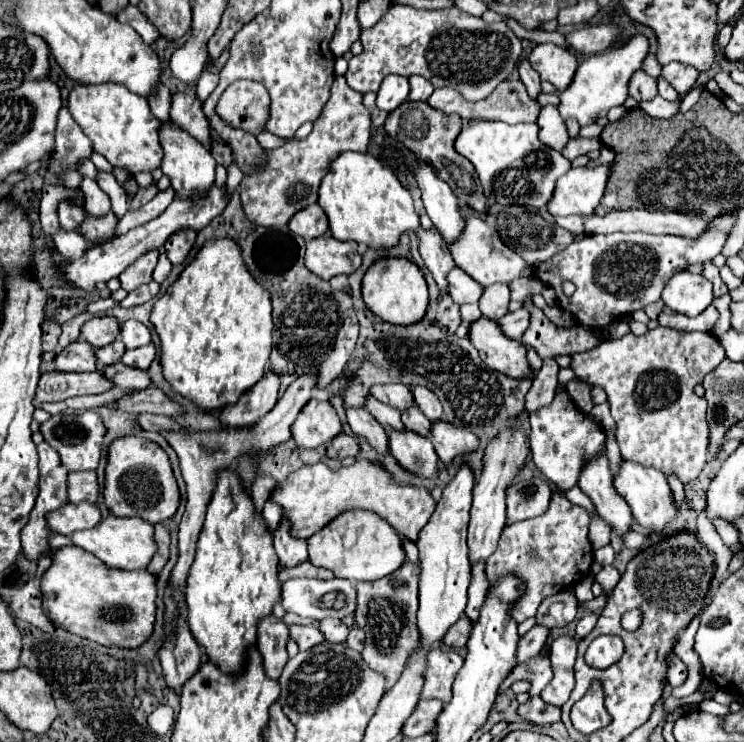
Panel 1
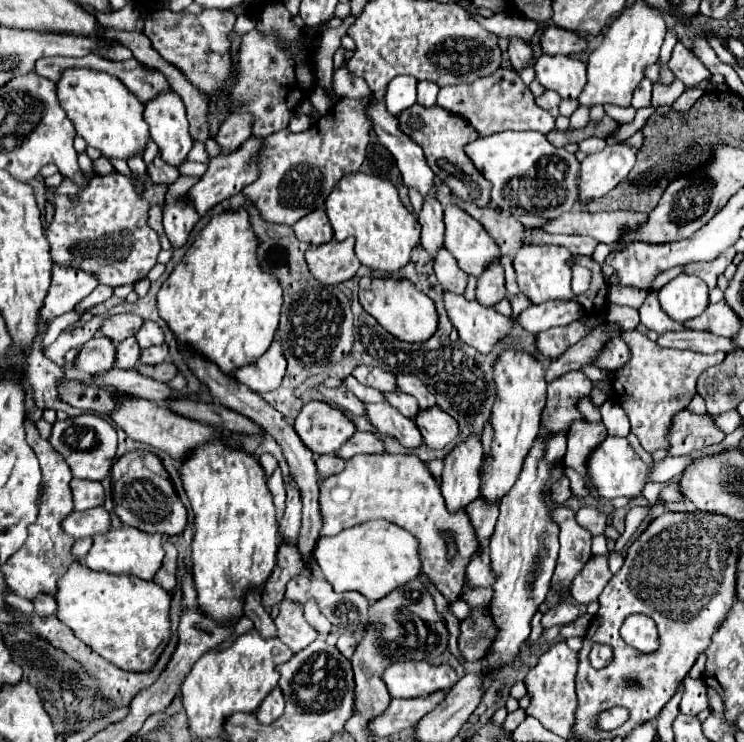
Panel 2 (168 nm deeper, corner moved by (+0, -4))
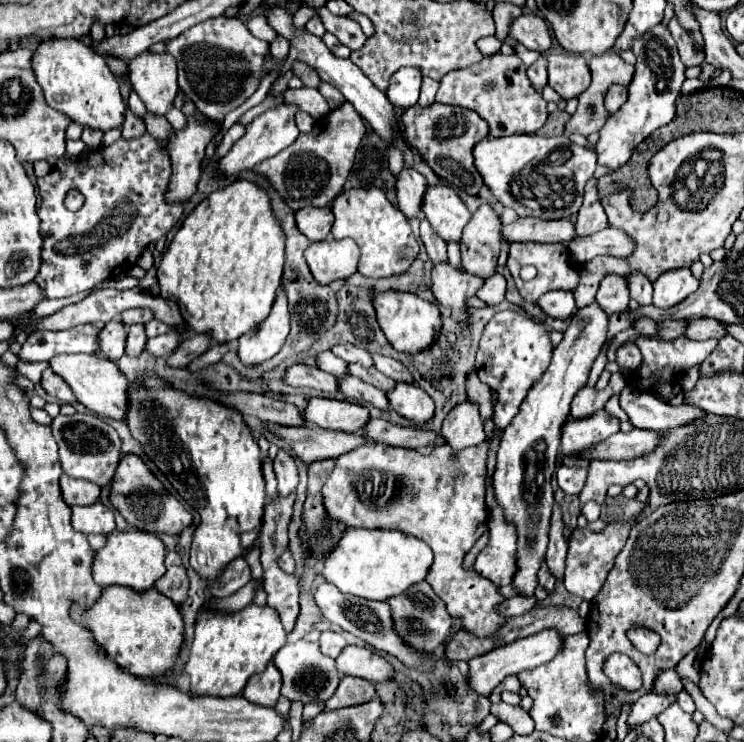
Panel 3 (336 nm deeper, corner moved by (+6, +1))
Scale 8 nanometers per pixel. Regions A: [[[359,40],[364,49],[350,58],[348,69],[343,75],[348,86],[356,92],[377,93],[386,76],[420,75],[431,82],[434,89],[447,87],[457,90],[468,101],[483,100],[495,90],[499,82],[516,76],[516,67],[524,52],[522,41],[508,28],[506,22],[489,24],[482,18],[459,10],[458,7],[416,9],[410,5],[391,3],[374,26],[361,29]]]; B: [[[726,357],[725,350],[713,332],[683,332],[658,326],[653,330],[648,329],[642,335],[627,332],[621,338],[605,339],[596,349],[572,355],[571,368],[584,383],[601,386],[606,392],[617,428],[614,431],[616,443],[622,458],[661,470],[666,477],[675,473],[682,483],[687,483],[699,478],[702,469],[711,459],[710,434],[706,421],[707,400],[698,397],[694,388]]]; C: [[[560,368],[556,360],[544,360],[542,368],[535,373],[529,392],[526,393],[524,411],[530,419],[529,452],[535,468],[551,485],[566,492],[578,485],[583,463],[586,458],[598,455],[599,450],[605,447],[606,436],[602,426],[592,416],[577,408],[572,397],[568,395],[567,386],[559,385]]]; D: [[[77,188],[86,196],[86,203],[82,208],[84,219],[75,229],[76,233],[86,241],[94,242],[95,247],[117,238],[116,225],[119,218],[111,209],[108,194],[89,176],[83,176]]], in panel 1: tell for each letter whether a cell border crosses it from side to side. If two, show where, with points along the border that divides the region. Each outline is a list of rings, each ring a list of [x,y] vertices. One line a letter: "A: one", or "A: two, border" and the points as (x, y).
A: one
B: one
C: two, border (560, 385), (548, 403), (539, 406), (528, 414)
D: two, border (84, 207), (94, 216), (100, 216), (111, 209)

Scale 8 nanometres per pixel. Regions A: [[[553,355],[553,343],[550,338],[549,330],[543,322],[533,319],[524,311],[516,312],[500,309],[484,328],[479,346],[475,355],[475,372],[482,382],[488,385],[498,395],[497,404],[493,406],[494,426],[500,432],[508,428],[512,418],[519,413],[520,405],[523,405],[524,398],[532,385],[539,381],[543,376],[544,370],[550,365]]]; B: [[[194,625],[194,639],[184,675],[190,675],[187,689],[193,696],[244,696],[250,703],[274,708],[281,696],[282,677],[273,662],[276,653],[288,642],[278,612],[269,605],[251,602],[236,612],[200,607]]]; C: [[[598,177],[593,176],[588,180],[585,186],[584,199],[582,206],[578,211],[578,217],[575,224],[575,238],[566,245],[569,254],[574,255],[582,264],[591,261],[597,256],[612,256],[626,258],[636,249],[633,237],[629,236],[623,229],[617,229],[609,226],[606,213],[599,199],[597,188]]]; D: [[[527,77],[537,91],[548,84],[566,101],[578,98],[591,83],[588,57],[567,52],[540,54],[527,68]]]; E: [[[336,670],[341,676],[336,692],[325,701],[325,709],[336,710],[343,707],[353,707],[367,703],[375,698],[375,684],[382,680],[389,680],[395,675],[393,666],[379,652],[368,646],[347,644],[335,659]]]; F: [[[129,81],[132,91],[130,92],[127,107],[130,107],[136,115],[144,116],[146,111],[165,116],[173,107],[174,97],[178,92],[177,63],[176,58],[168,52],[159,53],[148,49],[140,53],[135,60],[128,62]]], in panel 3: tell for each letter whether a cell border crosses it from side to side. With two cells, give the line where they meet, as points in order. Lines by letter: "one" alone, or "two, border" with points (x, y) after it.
A: one
B: two, border (272, 661), (246, 683), (242, 692), (243, 695)
C: two, border (608, 226), (586, 236), (575, 236)
D: two, border (546, 54), (548, 63), (547, 83)
E: two, border (341, 678), (350, 675), (367, 679), (374, 684)
F: two, border (132, 85), (140, 98), (146, 110)

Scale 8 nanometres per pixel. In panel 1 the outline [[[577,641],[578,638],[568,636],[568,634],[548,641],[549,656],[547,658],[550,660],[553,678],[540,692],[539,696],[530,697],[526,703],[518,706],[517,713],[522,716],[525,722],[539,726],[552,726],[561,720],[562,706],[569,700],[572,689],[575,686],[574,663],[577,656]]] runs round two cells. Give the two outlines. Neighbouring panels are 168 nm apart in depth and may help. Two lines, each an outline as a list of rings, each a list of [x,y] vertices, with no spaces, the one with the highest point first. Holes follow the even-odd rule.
[[[568,634],[548,641],[547,658],[550,660],[553,678],[539,695],[546,705],[562,709],[563,704],[570,698],[575,686],[574,663],[577,656],[577,641],[578,638]]]
[[[541,696],[530,697],[526,703],[518,706],[517,711],[525,722],[534,723],[534,725],[552,726],[561,720],[561,709],[546,705]]]

